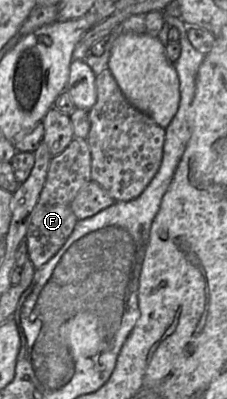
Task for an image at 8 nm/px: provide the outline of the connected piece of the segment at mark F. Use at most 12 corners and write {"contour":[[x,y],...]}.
{"contour":[[86,139],[51,158],[26,230],[37,269],[78,219],[71,204],[91,181]]}

